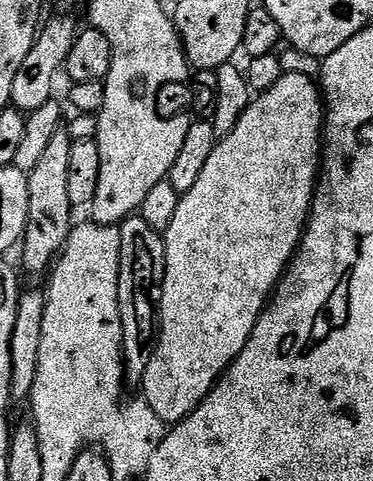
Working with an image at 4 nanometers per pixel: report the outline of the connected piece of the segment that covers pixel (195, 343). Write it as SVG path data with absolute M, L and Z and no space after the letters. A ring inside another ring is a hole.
M286 74L274 84L274 88L259 91L252 103L242 112L242 120L230 132L230 136L219 139L210 152L210 160L206 160L206 168L202 168L194 188L180 195L178 212L174 212L174 220L170 220L170 228L163 231L164 240L164 281L158 290L158 341L155 343L152 359L146 368L146 376L142 383L143 401L150 404L157 418L165 424L181 422L190 416L202 404L204 397L212 391L212 385L220 379L230 363L246 348L246 340L250 340L250 332L254 332L254 324L258 324L260 313L270 301L277 282L284 276L288 263L300 248L300 239L308 224L308 216L312 213L312 197L316 195L318 175L322 161L322 131L324 128L324 99L322 91L315 81L306 76Z

